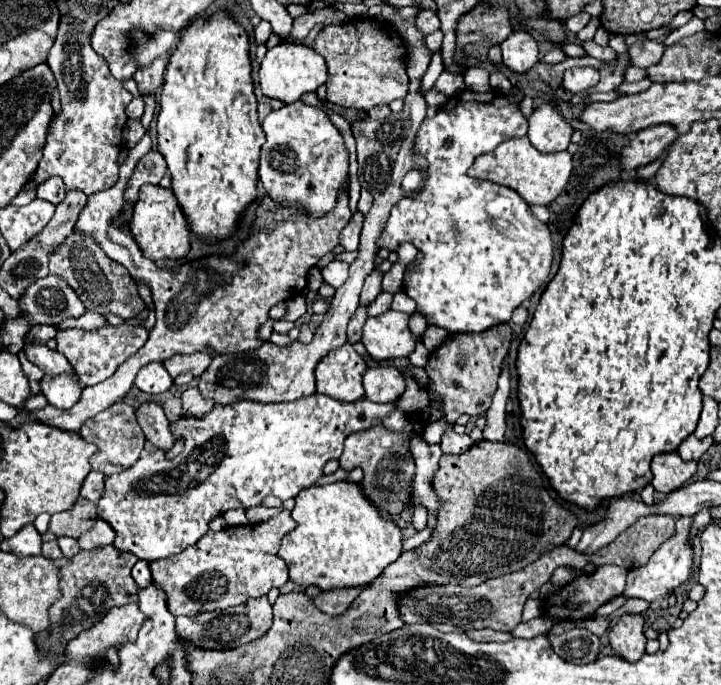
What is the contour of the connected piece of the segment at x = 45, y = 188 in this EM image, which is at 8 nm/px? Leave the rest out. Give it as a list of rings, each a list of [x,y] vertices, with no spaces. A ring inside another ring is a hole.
[[[48,178],[48,182],[42,182],[38,186],[38,198],[48,200],[52,204],[62,202],[64,196],[66,196],[66,190],[64,190],[64,182],[60,182],[60,178]]]

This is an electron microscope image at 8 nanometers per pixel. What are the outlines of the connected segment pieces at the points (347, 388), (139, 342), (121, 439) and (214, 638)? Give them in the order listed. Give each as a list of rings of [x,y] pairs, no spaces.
[[[350,344],[328,352],[316,366],[316,392],[340,402],[354,402],[364,396],[362,374],[366,362]]]
[[[128,322],[120,326],[104,326],[94,332],[58,330],[56,334],[58,352],[62,352],[68,358],[68,362],[74,366],[82,386],[92,386],[112,376],[122,362],[126,362],[132,354],[136,354],[144,346],[146,340],[148,340],[148,330],[144,326],[132,326]]]
[[[110,406],[108,410],[96,414],[80,428],[80,436],[98,446],[98,452],[90,458],[90,464],[94,470],[102,472],[104,476],[118,474],[120,470],[132,466],[132,462],[140,458],[140,452],[144,450],[144,442],[146,442],[144,432],[136,422],[136,410],[132,406]]]
[[[264,596],[264,598],[250,598],[248,602],[244,602],[236,608],[228,608],[228,610],[204,612],[204,614],[198,614],[192,618],[178,616],[176,618],[176,632],[178,632],[178,636],[188,638],[194,646],[222,650],[222,648],[238,648],[248,642],[254,642],[256,638],[260,638],[268,632],[270,624],[272,624],[272,606],[270,606],[268,598]]]

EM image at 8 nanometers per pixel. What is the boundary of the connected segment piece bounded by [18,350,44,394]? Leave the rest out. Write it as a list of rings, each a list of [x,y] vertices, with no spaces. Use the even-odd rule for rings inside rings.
[[[20,350],[20,354],[18,354],[18,358],[20,358],[20,364],[22,364],[22,370],[24,370],[24,374],[28,376],[28,380],[30,380],[30,386],[32,386],[32,394],[38,394],[40,392],[40,386],[38,386],[38,382],[40,382],[40,378],[44,376],[42,374],[42,370],[36,366],[36,364],[32,364],[32,362],[28,362],[26,360],[26,354]]]

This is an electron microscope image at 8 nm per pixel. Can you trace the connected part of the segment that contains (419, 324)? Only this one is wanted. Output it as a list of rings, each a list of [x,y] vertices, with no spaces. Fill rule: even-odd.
[[[416,312],[416,314],[410,316],[410,330],[412,330],[414,336],[422,336],[424,330],[426,330],[426,326],[428,326],[428,322],[426,322],[424,314],[418,314]]]

